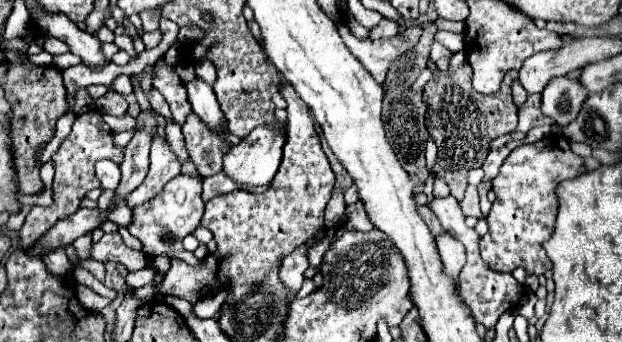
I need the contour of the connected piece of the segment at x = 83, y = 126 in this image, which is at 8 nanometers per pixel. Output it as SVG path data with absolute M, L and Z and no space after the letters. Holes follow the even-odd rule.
M93 108L89 112L83 112L75 118L73 130L67 136L67 140L61 144L61 148L55 152L53 162L55 162L55 178L53 178L53 204L47 208L39 208L35 206L29 214L27 220L23 224L23 228L19 230L19 246L21 248L29 248L33 246L33 242L45 234L57 220L67 218L65 214L71 214L75 208L79 208L79 200L83 194L87 194L89 190L97 188L99 182L95 178L95 164L103 158L121 164L123 162L123 148L115 146L113 142L115 132L107 130L103 126L103 114ZM69 210L69 212L67 212Z

